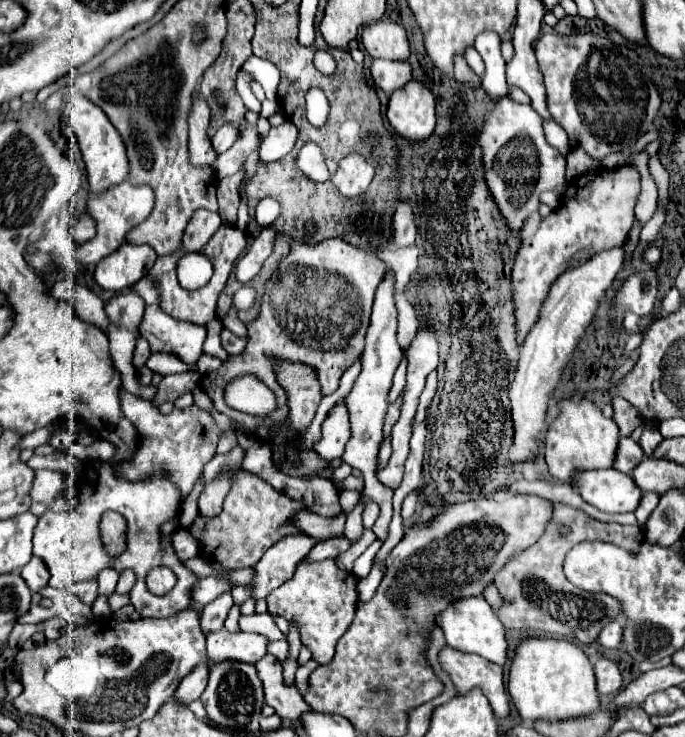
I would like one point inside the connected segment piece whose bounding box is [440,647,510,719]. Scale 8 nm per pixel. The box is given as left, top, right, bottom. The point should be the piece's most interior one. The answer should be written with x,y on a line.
467,671

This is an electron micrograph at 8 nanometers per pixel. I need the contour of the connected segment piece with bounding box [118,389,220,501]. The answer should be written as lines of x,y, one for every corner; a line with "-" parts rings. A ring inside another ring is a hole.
120,389
120,407
122,413
136,425
138,433
142,435
142,445
138,447
138,451
134,451
130,459
122,459
118,463
118,473
122,475
122,479
144,481
156,471
166,471
168,479
176,485
176,489
180,491
180,499
184,501
192,491
204,465
216,453
220,429
216,427
214,419
196,405
188,409
174,409
170,415
162,415
158,407
154,407
150,401
134,397
124,389

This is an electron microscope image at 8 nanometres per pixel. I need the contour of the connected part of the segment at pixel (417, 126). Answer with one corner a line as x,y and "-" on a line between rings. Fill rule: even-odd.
412,79
402,89
390,95
388,121
408,141
424,141
436,125
436,97
420,81

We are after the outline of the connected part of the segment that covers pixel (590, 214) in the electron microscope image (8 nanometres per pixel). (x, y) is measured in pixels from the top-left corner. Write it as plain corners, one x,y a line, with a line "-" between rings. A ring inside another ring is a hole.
632,165
582,175
568,185
562,205
540,223
536,235
522,241
512,269
512,299
518,319
518,345
524,343
530,327
536,323
542,301
560,273
582,265
598,251
622,245
626,241
628,231
634,225
634,205
638,195
640,173

